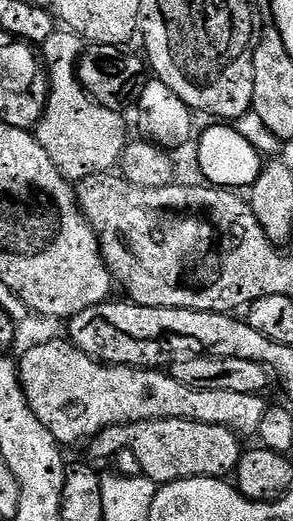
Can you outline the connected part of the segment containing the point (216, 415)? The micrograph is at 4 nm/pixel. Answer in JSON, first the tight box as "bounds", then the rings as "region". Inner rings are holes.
{"bounds":[20,339,268,444],"region":[[[62,339],[42,343],[20,359],[22,392],[38,420],[56,436],[59,444],[78,443],[93,435],[101,436],[109,428],[149,419],[195,419],[227,427],[239,437],[258,434],[268,408],[261,394],[198,391],[176,381],[173,374],[161,375],[163,372],[158,369],[111,367]]]}

